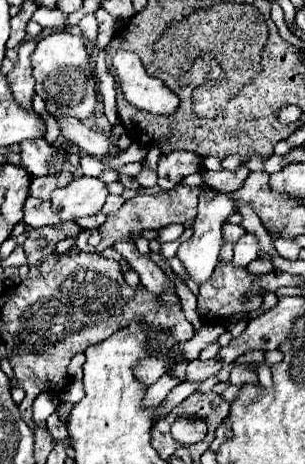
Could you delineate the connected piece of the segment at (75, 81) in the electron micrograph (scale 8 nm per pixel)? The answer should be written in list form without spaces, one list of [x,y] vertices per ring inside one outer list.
[[[60,30],[60,32],[52,32],[48,34],[46,38],[42,38],[32,54],[32,68],[34,68],[34,78],[36,78],[36,92],[44,98],[46,102],[46,112],[54,118],[66,118],[66,116],[72,116],[72,118],[78,118],[78,120],[88,120],[96,114],[96,108],[100,106],[100,94],[96,92],[96,86],[98,86],[98,78],[92,74],[90,70],[90,64],[88,64],[90,56],[86,52],[86,42],[82,36],[74,36],[66,30]]]

